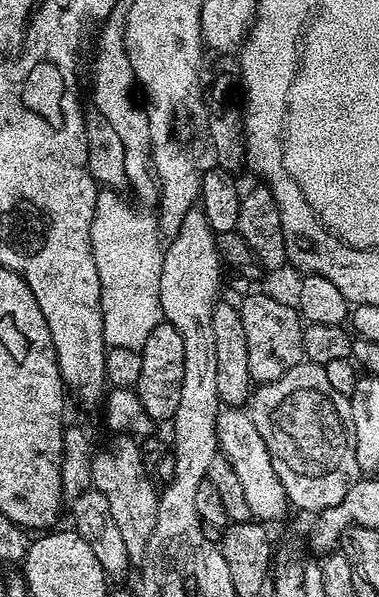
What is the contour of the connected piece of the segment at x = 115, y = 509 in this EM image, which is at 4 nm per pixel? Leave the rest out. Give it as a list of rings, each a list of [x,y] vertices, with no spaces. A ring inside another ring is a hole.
[[[123,433],[105,451],[91,456],[92,487],[101,491],[110,504],[110,513],[114,513],[120,534],[126,544],[129,564],[143,564],[146,549],[150,545],[150,533],[158,521],[158,487],[152,484],[148,471],[144,468],[144,459],[136,448],[137,440]]]

